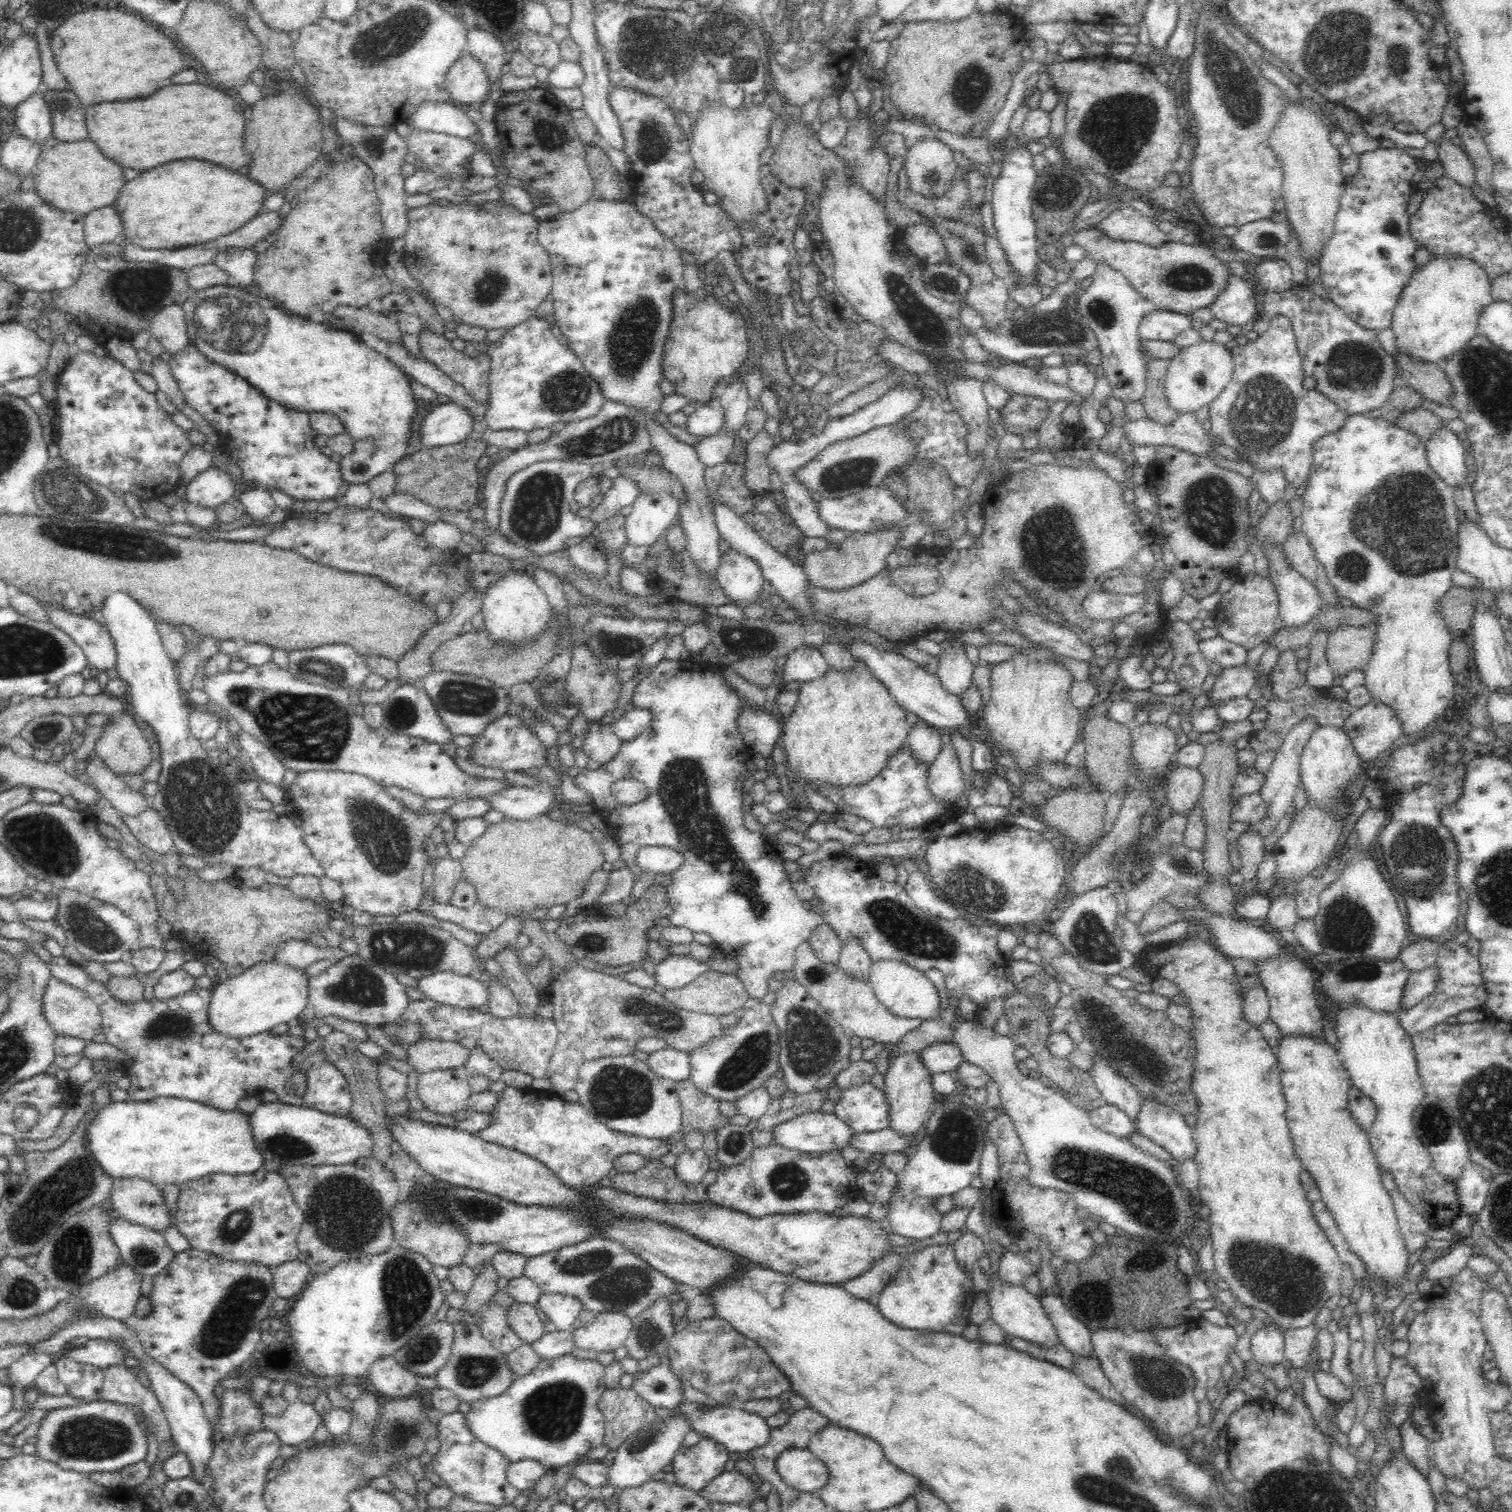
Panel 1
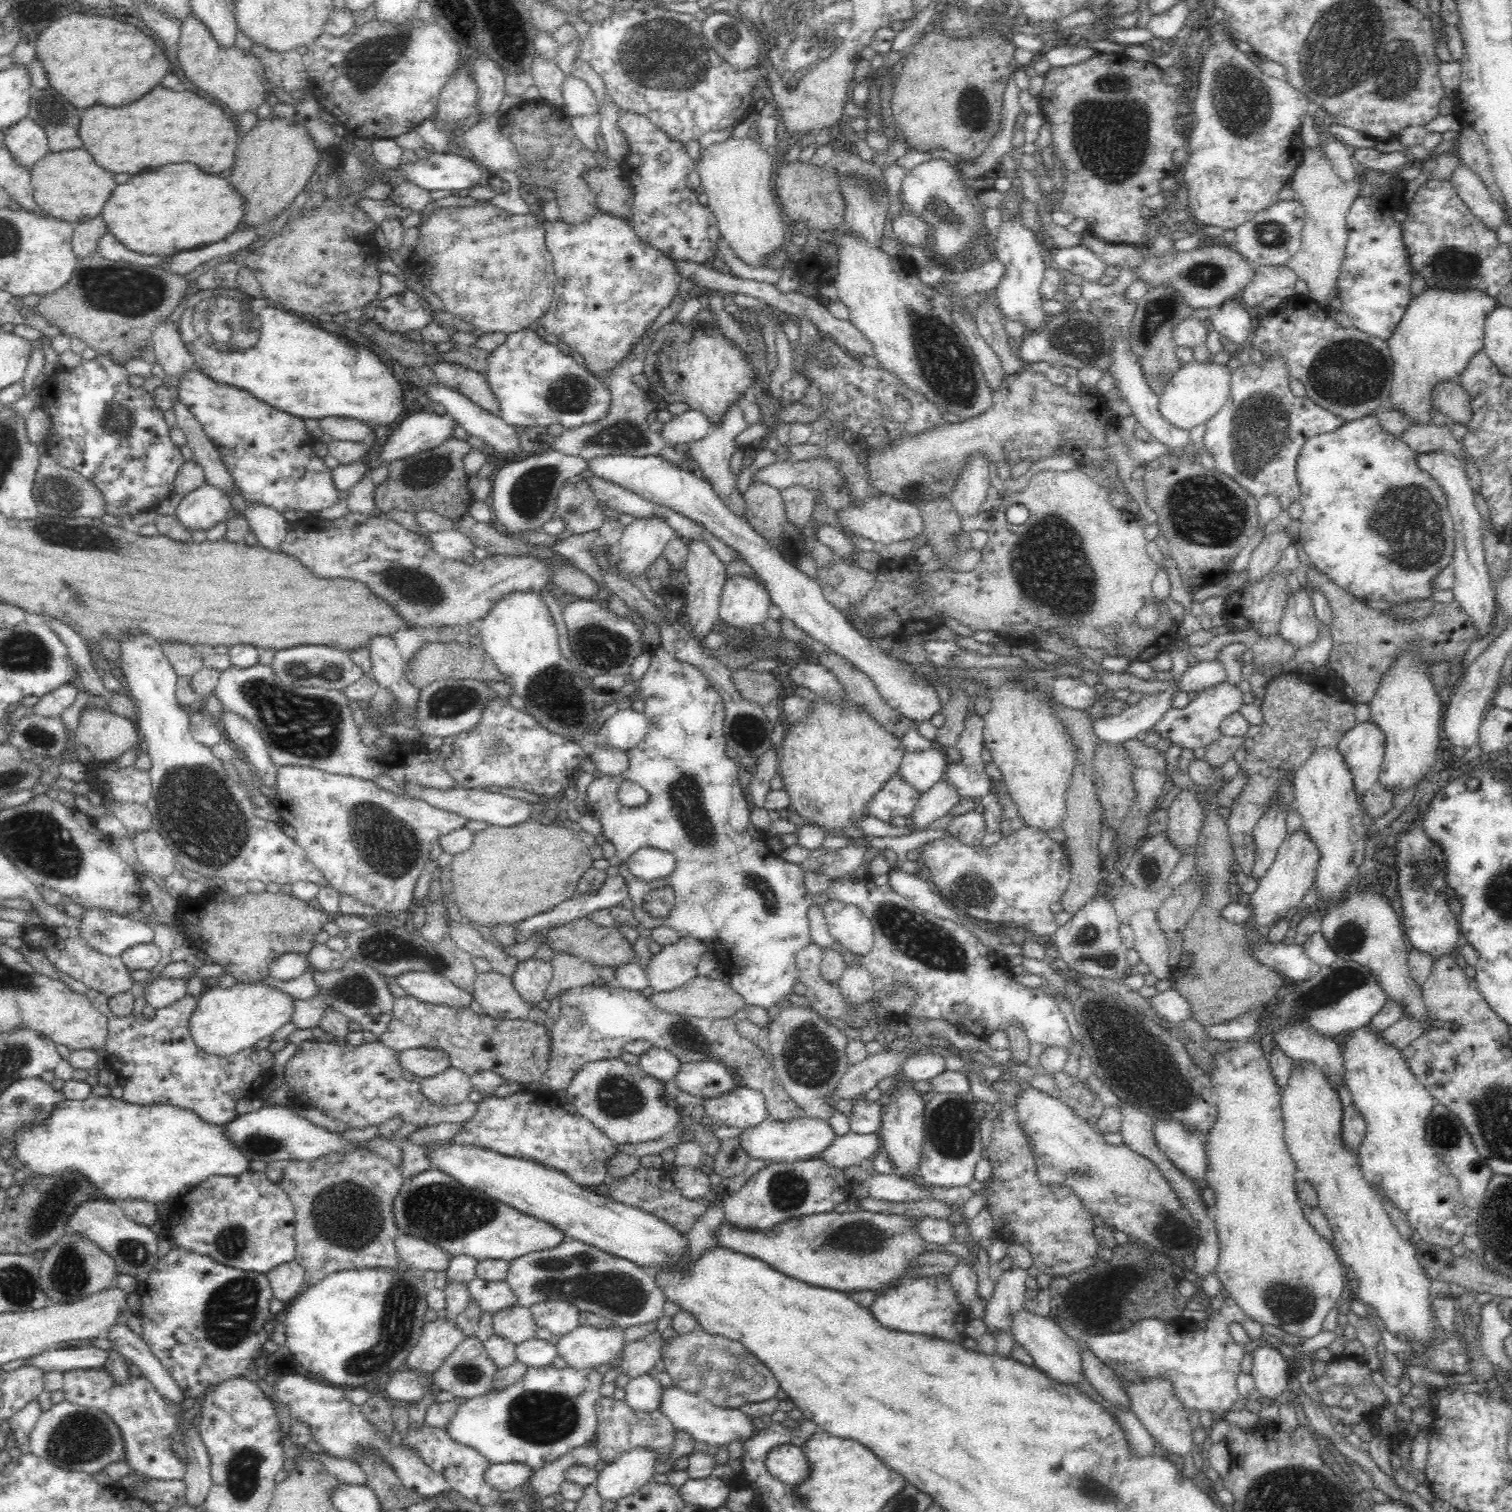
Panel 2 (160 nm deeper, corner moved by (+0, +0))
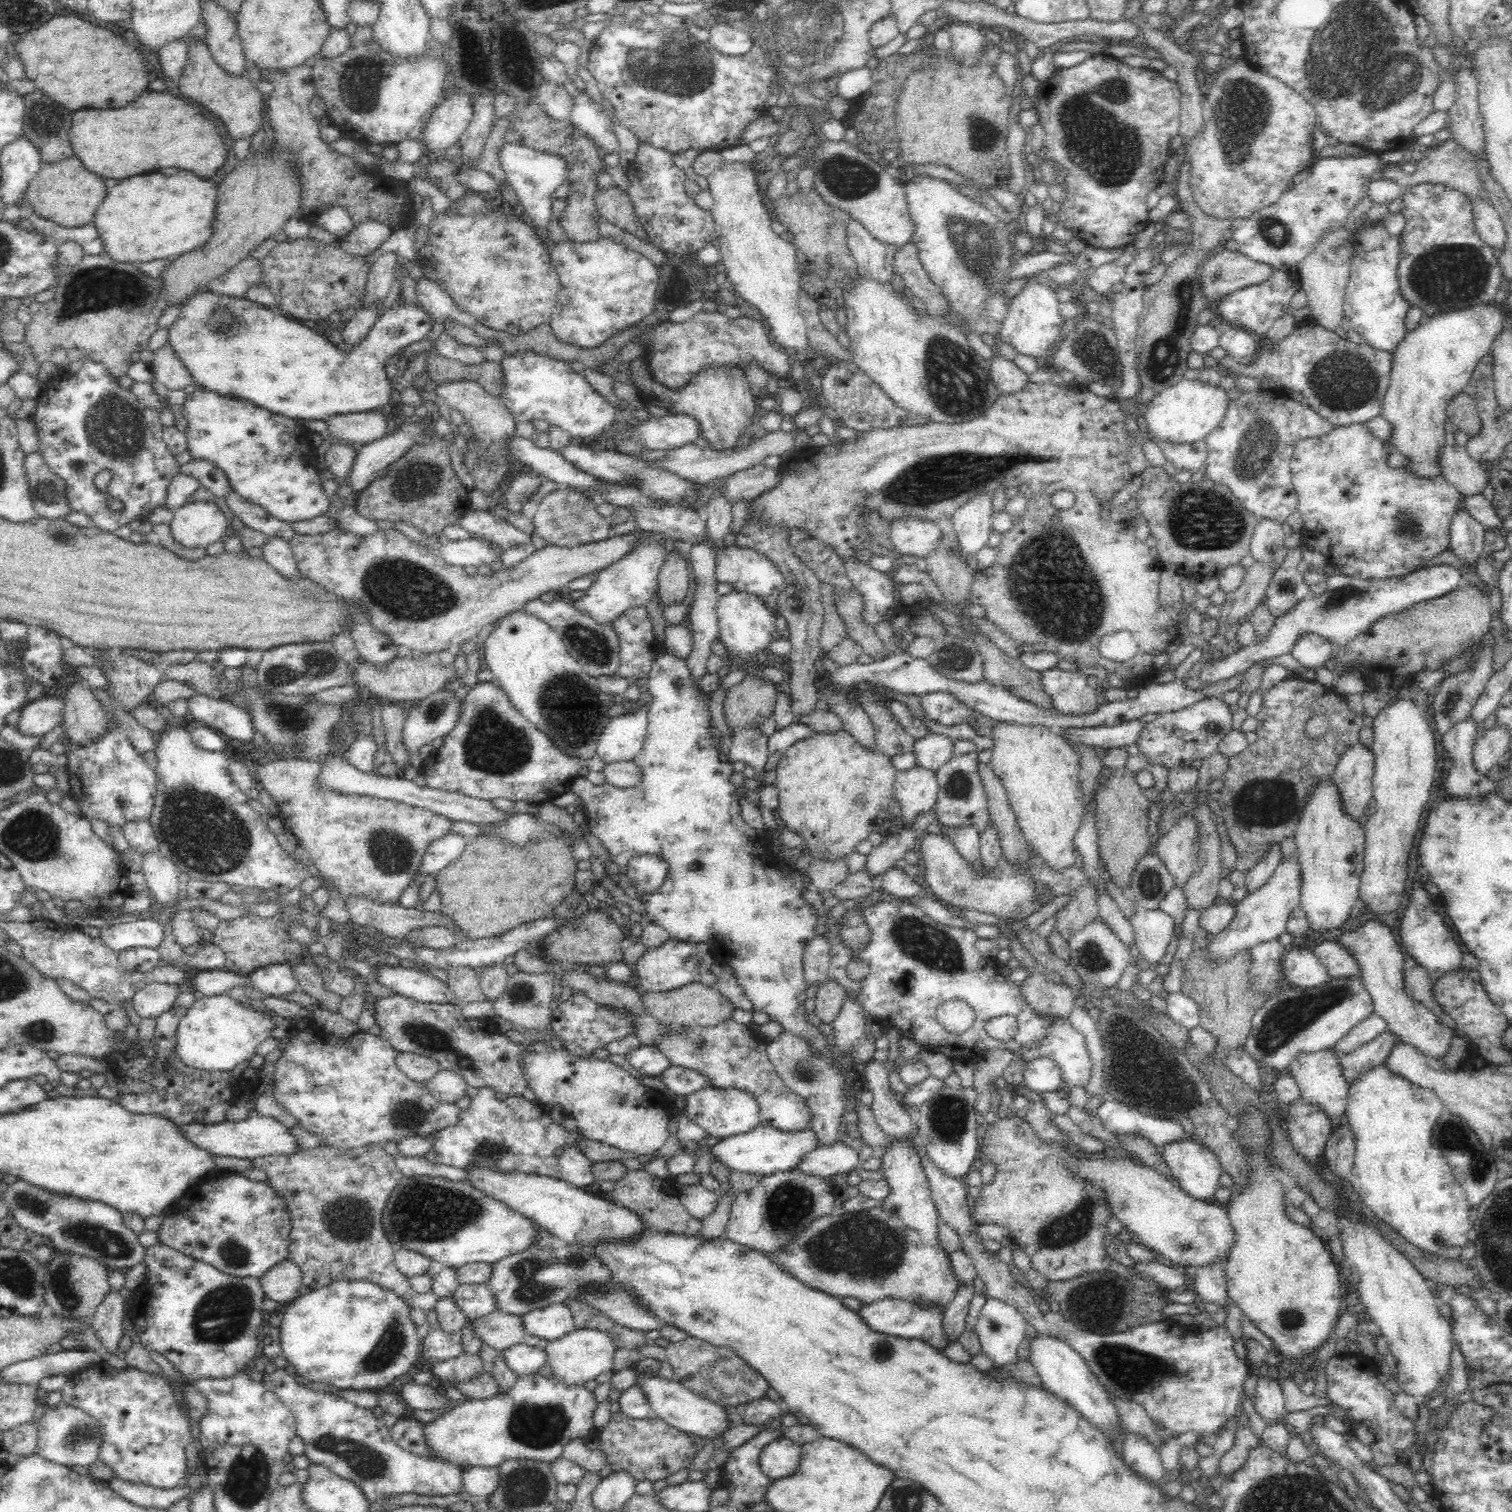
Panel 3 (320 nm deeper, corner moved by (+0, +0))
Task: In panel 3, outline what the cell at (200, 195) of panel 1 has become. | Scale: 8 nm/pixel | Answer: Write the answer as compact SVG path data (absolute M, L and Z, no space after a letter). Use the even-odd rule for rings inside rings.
M168 168L152 174L138 174L122 180L118 186L110 188L108 196L98 206L92 225L104 245L104 254L119 263L148 262L151 260L174 259L186 255L203 246L210 236L216 206L216 184L202 180L186 170Z

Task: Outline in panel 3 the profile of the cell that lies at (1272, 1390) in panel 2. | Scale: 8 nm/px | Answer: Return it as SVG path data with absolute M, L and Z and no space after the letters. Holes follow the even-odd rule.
M1266 1376L1258 1379L1253 1403L1256 1412L1264 1421L1266 1427L1282 1422L1280 1417L1284 1418L1285 1397L1275 1380Z

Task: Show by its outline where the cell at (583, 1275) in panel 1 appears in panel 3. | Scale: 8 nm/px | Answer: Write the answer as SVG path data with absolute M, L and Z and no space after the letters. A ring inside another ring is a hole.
M568 1245L557 1249L530 1251L530 1249L509 1254L506 1258L492 1263L490 1278L484 1282L494 1297L494 1310L506 1314L520 1316L544 1308L548 1305L563 1303L568 1298L583 1300L586 1304L603 1312L608 1319L619 1326L634 1328L638 1331L659 1331L664 1325L659 1322L654 1313L642 1309L632 1295L624 1289L616 1289L610 1279L610 1271L581 1245Z

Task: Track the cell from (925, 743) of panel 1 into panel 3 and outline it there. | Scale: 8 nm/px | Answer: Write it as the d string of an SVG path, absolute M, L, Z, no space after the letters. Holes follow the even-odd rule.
M915 767L908 771L896 771L893 800L898 801L898 816L905 825L916 822L921 812L931 811L936 804L938 781L934 771Z

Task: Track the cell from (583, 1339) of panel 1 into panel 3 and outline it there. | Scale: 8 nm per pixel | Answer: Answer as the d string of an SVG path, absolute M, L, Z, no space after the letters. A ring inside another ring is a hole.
M590 1328L574 1330L560 1339L550 1341L544 1348L546 1365L552 1369L553 1376L565 1386L582 1386L611 1371L616 1350L612 1338L599 1329Z

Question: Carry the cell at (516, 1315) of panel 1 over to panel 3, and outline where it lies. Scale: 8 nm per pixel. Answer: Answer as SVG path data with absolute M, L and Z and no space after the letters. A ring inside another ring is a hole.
M492 1311L474 1321L470 1320L475 1336L498 1352L522 1343L525 1334L523 1316Z

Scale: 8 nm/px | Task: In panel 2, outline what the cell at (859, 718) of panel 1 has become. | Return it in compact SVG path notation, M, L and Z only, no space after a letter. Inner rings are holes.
M817 699L816 702L811 703L811 713L809 717L806 717L798 724L788 726L779 749L779 774L782 778L783 789L788 793L788 814L790 814L790 816L799 816L803 824L816 826L824 830L824 832L842 832L845 828L857 826L857 824L866 817L865 808L868 806L870 800L873 799L873 796L891 780L892 776L899 774L899 766L905 753L902 741L888 733L886 729L882 728L882 725L878 725L878 723L866 713L866 709L858 707L858 705L852 705L849 700L845 707L838 707L838 705L826 703L826 701L822 701L822 699Z

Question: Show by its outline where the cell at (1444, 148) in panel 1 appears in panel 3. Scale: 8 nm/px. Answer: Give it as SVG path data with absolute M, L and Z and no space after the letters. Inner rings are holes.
M1472 199L1475 229L1486 245L1496 250L1497 255L1505 249L1506 229L1494 205L1482 199Z

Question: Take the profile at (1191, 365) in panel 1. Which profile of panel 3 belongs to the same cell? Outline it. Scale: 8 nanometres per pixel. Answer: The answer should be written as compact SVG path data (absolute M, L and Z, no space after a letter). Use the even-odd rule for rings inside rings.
M1182 380L1158 393L1145 410L1148 438L1155 442L1170 442L1172 446L1194 444L1206 439L1218 429L1229 406L1229 398L1222 388L1203 384L1199 380Z

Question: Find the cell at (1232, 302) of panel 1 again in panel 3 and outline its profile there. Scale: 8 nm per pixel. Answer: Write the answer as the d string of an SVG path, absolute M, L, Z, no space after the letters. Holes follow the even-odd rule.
M1234 325L1221 326L1219 346L1225 350L1225 354L1236 362L1240 359L1252 358L1252 354L1259 349L1262 341L1244 329Z

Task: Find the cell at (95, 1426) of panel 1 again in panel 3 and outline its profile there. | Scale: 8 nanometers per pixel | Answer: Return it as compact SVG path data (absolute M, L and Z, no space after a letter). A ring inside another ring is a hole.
M59 1403L56 1407L45 1407L40 1410L37 1421L35 1454L68 1468L77 1465L88 1467L97 1462L102 1435L98 1429L98 1421L94 1421L94 1417L90 1417L90 1414Z

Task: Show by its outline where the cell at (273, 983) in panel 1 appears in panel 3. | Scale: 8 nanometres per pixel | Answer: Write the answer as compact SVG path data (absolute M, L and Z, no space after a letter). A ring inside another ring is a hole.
M229 995L205 997L195 1001L176 1028L174 1052L182 1065L202 1071L232 1071L254 1055L259 1044L274 1028L272 1011L265 1013L242 1005Z

